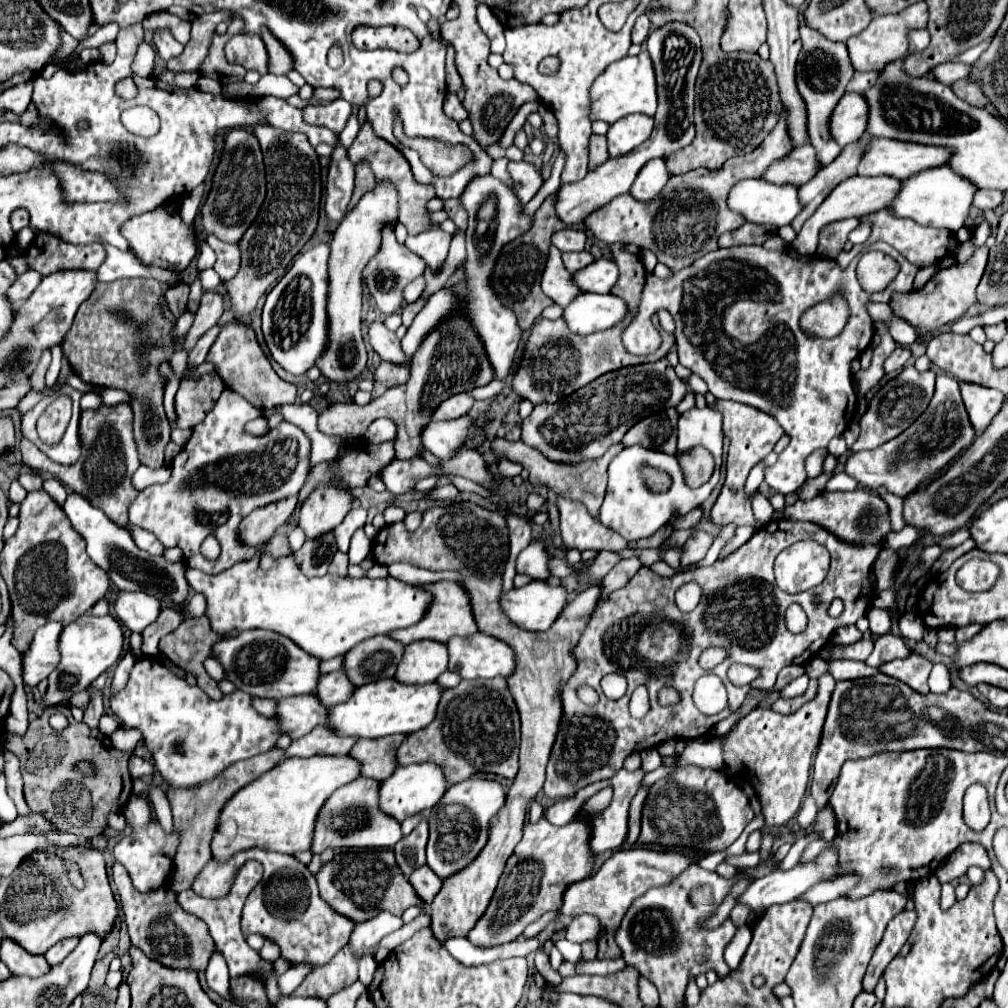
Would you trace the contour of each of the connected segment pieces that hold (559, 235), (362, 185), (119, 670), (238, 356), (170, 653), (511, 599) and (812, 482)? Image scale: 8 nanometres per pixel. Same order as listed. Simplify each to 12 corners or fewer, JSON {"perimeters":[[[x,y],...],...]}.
{"perimeters":[[[564,228],[552,236],[560,252],[584,250],[586,234]],[[366,162],[356,166],[356,190],[346,212],[374,188],[372,170]],[[132,646],[120,658],[112,690],[120,690],[128,682],[128,674],[134,666]],[[224,326],[206,360],[260,410],[294,404],[252,326]],[[206,616],[184,620],[160,640],[160,652],[196,674],[198,686],[220,700],[202,662],[222,638]],[[534,580],[500,594],[508,620],[548,630],[566,590]],[[832,472],[810,478],[798,490],[802,500],[822,494]]]}

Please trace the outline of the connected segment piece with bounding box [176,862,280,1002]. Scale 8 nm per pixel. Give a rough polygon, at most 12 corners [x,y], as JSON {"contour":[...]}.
{"contour":[[246,862],[226,898],[180,892],[184,912],[206,922],[230,976],[256,974],[278,998],[272,962],[240,930],[242,906],[262,880]]}

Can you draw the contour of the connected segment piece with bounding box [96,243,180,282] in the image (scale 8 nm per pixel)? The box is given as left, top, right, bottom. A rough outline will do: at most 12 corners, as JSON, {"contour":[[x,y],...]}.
{"contour":[[102,245],[108,256],[96,270],[98,282],[118,278],[156,278],[176,282],[172,274],[142,266],[130,252]]}

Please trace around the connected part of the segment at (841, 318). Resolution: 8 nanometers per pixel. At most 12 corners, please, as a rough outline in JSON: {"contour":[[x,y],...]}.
{"contour":[[838,292],[808,308],[800,326],[810,338],[838,336],[850,316]]}

